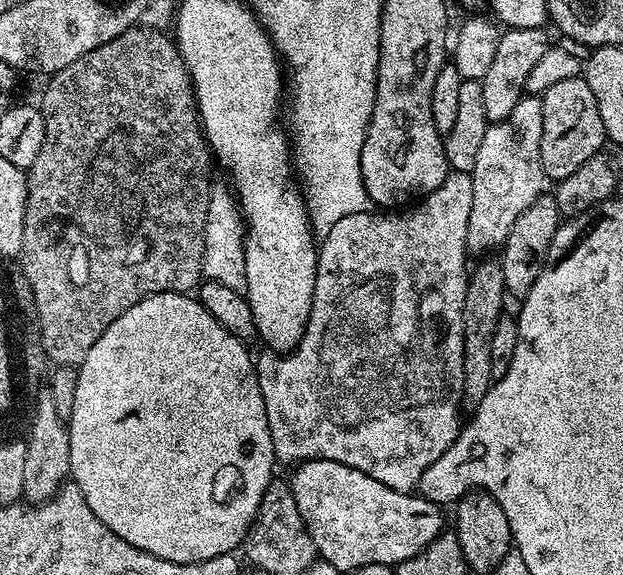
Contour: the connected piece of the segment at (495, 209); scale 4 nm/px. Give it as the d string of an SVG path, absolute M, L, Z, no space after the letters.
M529 94L523 95L506 120L487 128L472 173L472 214L466 239L471 253L501 247L516 218L547 191L548 181L540 162L540 134L544 134L542 98Z

